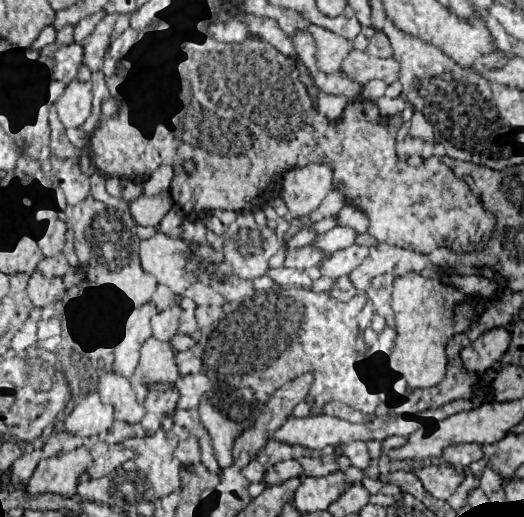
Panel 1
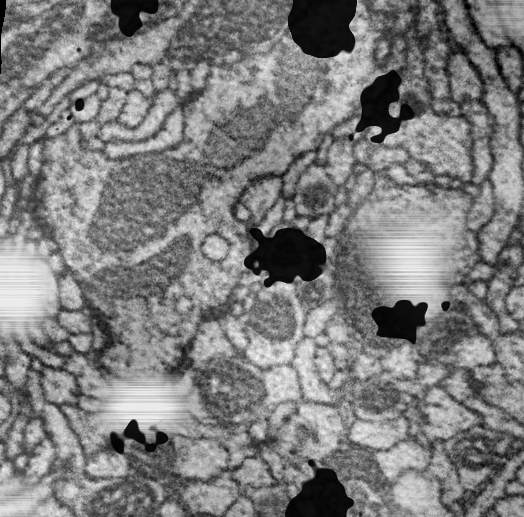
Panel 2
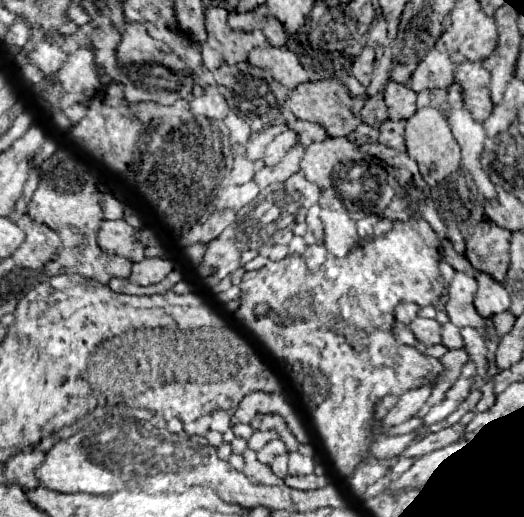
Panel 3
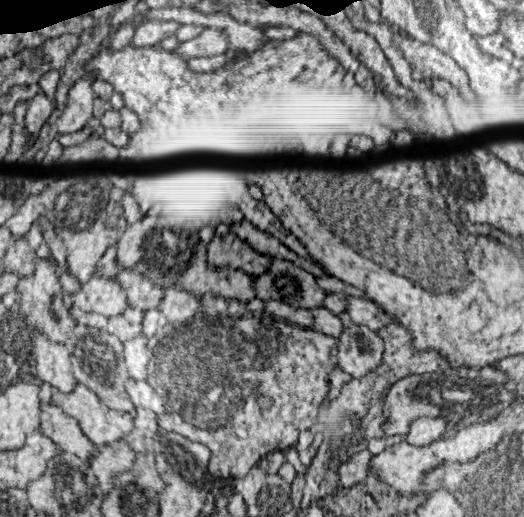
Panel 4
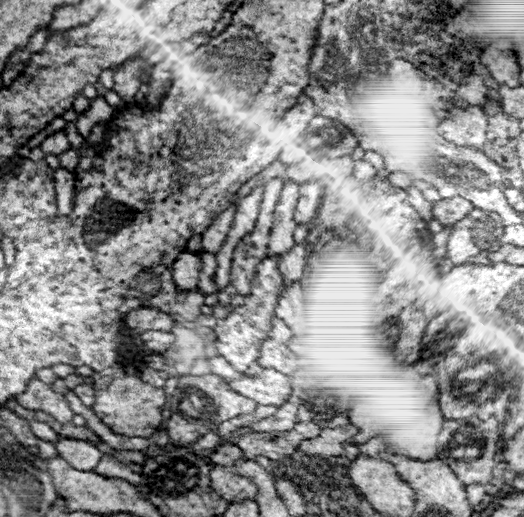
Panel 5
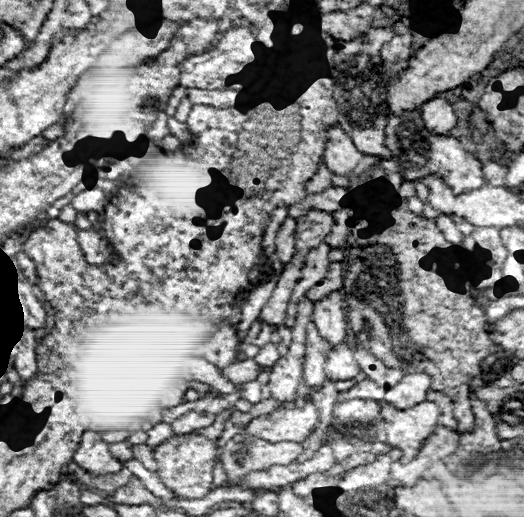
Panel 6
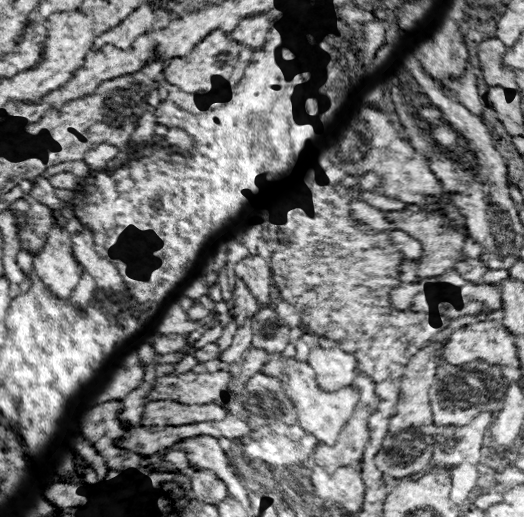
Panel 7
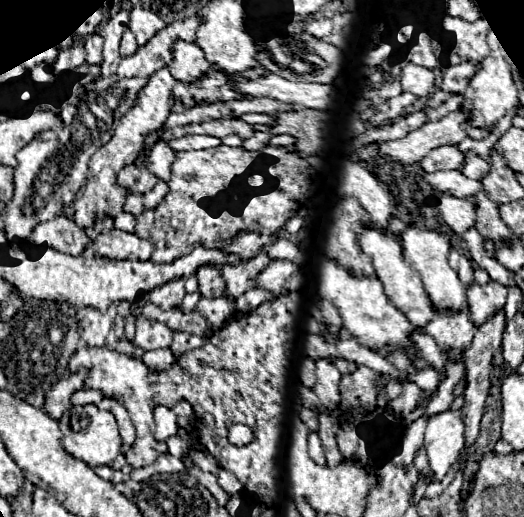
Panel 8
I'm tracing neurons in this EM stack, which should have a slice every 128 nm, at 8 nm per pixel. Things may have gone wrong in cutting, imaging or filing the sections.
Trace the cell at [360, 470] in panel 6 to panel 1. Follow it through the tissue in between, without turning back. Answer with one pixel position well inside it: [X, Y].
[117, 392]

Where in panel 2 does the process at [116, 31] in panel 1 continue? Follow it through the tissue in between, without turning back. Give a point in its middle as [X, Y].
[59, 334]

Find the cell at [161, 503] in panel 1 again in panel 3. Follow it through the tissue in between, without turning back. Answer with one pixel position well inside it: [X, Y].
[189, 12]

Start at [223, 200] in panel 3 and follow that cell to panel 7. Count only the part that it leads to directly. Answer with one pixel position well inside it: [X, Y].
[256, 273]

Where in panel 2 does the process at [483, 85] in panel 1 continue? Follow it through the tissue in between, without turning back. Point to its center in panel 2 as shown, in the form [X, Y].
[242, 2]

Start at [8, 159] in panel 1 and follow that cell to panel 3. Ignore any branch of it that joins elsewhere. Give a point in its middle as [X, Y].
[507, 211]

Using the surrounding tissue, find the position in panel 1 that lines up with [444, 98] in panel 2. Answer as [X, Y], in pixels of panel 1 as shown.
[456, 340]

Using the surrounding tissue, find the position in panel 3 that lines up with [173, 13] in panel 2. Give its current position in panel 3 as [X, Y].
[182, 485]

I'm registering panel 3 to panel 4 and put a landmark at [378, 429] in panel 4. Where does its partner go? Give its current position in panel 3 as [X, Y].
[37, 199]

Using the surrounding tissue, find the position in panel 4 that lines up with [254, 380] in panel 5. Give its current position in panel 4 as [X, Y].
[113, 264]

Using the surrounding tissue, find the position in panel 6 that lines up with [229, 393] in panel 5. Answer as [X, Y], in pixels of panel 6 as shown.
[281, 437]

